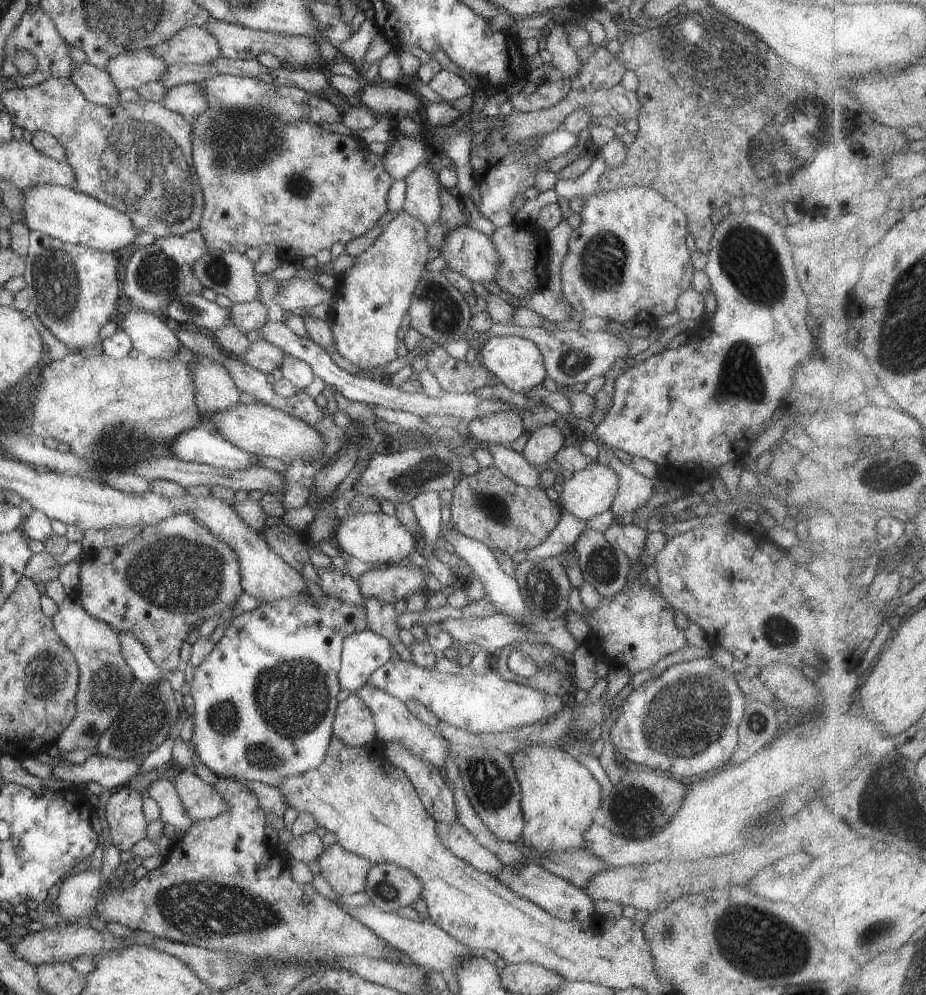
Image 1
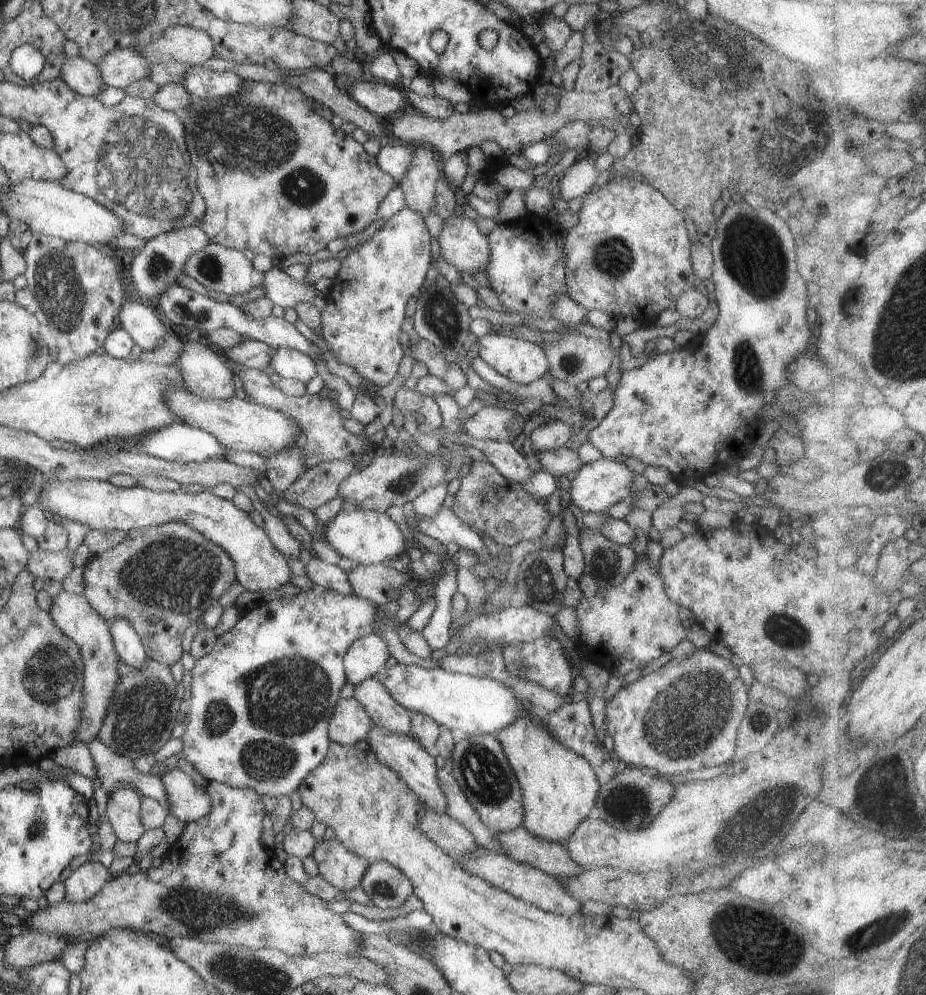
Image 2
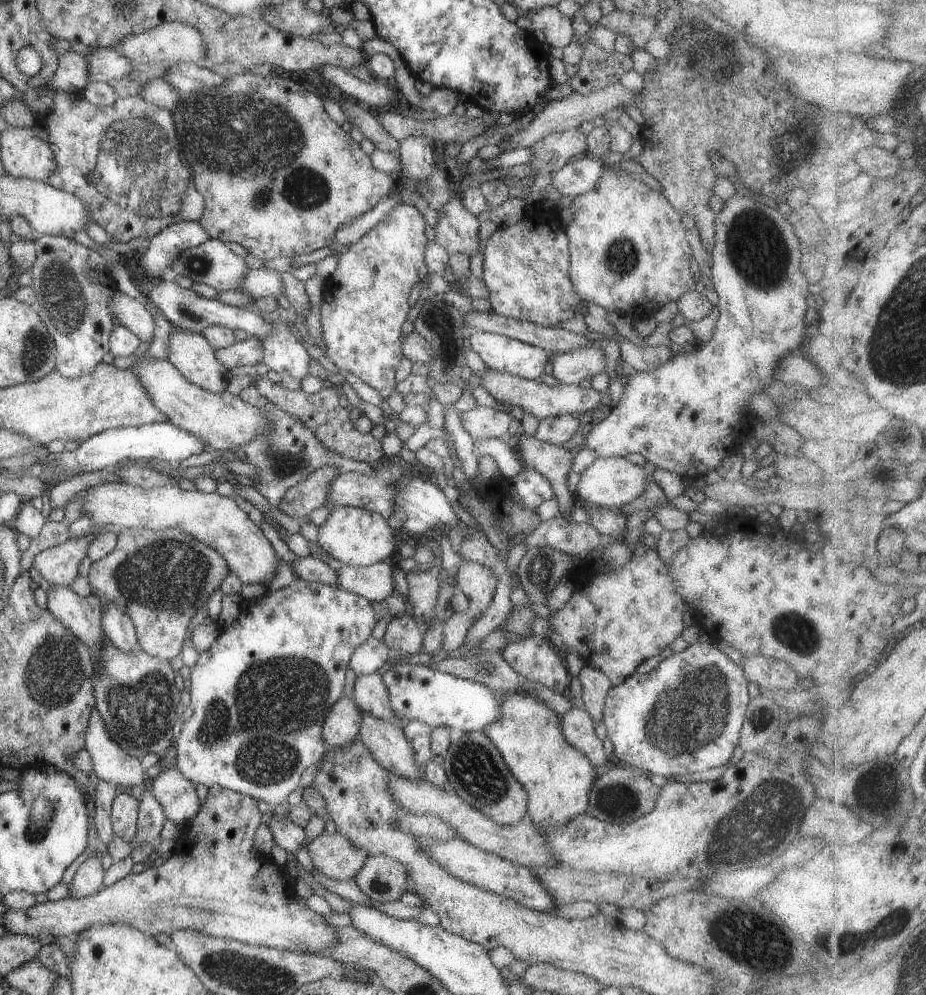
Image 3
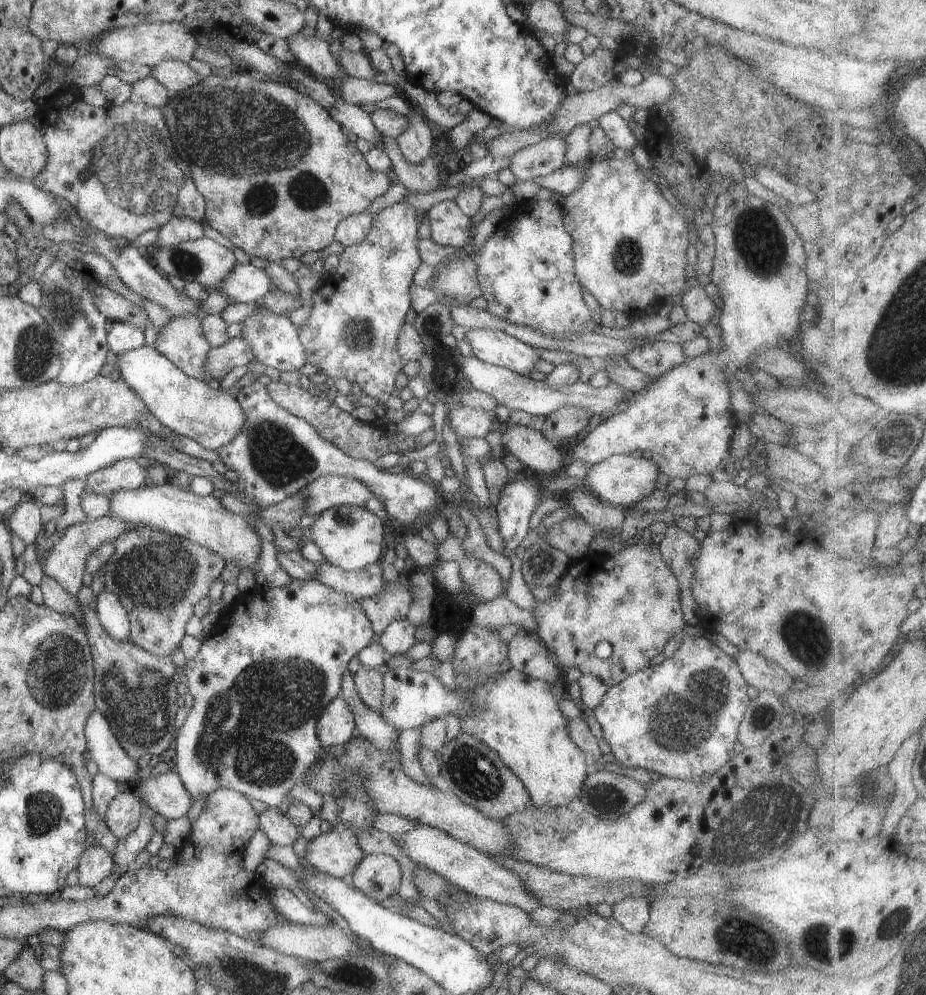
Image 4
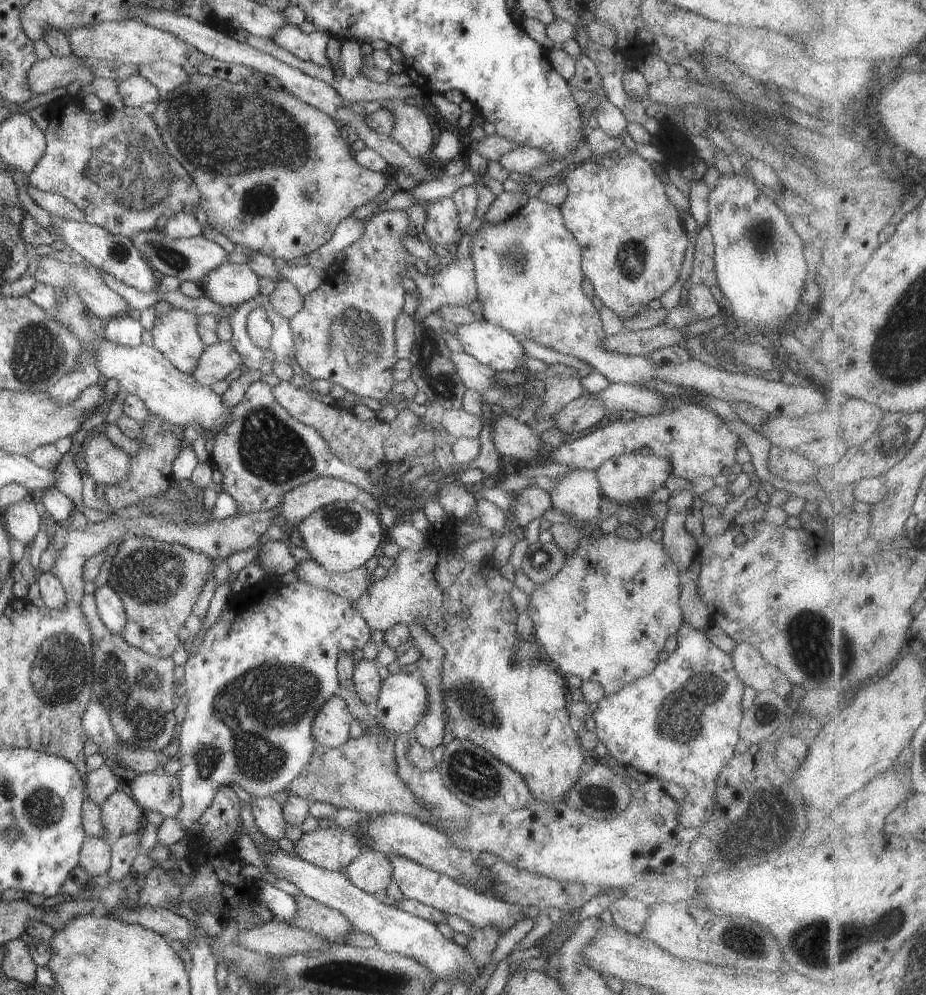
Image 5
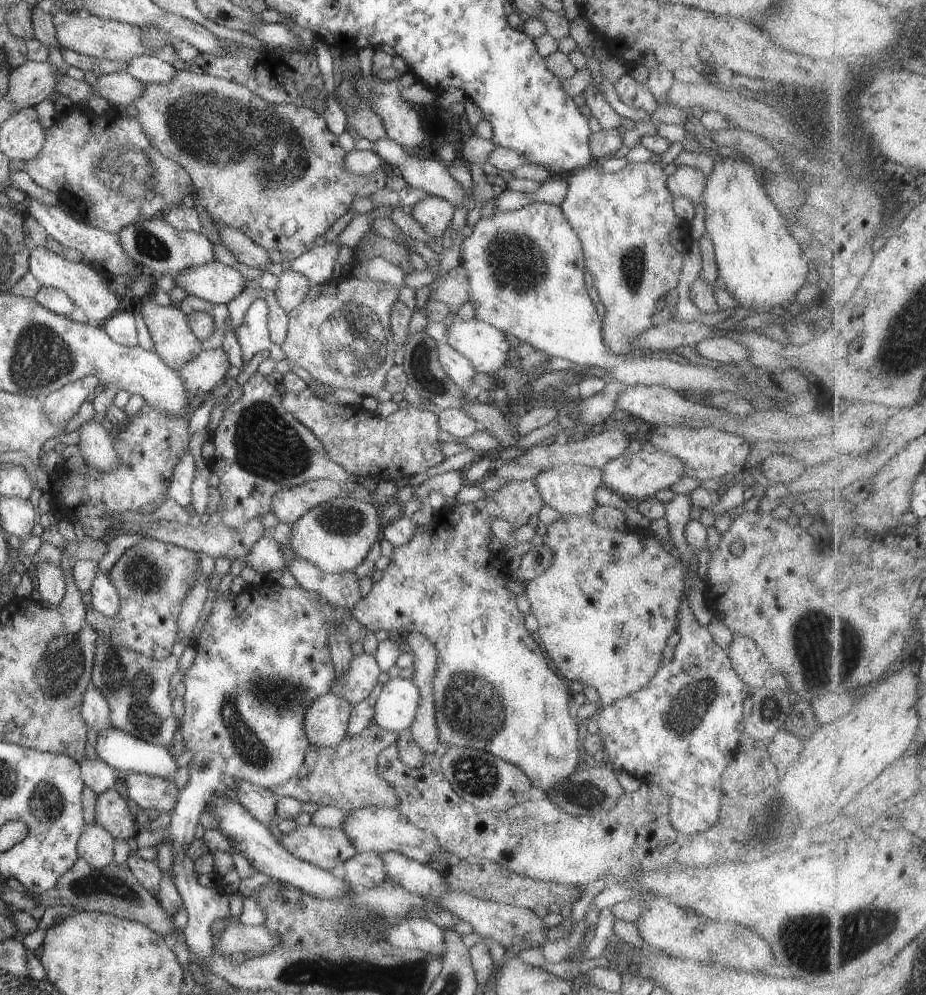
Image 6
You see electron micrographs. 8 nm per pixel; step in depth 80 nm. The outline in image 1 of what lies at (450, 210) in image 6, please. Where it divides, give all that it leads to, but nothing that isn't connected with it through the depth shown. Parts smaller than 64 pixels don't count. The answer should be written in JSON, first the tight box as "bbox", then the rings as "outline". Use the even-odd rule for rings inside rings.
{"bbox":[440,225,498,282],"outline":[[[459,225],[443,234],[440,255],[443,256],[449,271],[458,272],[471,282],[494,281],[498,258],[494,251],[493,243],[488,236],[472,225]]]}

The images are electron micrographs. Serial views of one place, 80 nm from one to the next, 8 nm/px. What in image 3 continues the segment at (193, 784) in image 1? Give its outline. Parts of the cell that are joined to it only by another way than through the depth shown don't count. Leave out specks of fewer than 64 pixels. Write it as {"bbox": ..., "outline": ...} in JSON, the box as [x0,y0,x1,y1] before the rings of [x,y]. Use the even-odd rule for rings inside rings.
{"bbox":[148,768,199,824],"outline":[[[177,768],[161,770],[148,782],[148,787],[152,797],[162,806],[165,818],[175,824],[186,824],[199,810],[195,787]]]}

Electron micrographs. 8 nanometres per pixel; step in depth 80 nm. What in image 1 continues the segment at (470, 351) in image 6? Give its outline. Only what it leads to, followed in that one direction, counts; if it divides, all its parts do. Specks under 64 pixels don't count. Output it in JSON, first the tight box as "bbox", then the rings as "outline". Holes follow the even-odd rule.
{"bbox":[478,335,546,394],"outline":[[[493,335],[484,337],[479,346],[478,361],[490,374],[494,374],[505,387],[513,392],[525,394],[533,386],[538,385],[546,377],[542,356],[533,341],[518,335]]]}

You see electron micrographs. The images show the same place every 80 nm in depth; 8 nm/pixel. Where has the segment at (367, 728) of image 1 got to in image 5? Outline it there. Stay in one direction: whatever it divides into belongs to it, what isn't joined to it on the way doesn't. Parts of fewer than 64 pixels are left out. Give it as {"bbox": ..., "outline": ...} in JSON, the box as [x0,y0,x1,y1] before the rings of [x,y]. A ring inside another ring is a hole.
{"bbox":[311,696,350,747],"outline":[[[339,696],[329,697],[313,715],[311,734],[317,745],[338,747],[348,737],[350,715],[346,702]]]}

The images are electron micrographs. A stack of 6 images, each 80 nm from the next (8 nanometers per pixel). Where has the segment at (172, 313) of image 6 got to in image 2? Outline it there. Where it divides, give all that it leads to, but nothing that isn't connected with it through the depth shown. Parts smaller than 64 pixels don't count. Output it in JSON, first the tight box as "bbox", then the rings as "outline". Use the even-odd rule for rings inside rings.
{"bbox":[174,339,233,399],"outline":[[[179,339],[179,341],[183,348],[174,365],[182,376],[184,386],[198,397],[226,399],[233,396],[233,370],[227,367],[223,358],[219,354],[215,354],[210,346],[185,339]]]}

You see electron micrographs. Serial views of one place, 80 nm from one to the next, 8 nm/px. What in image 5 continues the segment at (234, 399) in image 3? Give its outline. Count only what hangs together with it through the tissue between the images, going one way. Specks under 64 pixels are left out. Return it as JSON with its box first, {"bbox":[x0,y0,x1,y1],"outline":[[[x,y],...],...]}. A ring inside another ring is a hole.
{"bbox":[94,337,230,448],"outline":[[[101,337],[100,341],[94,346],[94,358],[96,359],[96,367],[99,374],[103,374],[107,379],[115,378],[124,394],[139,396],[148,412],[156,414],[163,422],[182,426],[182,430],[192,422],[196,422],[201,426],[200,433],[213,427],[213,435],[205,440],[205,448],[214,445],[214,438],[229,416],[230,408],[227,409],[221,406],[220,396],[215,395],[210,387],[198,386],[188,374],[173,368],[161,352],[152,346],[142,343],[134,347],[128,347],[127,345],[120,345],[107,340],[105,337]]]}

